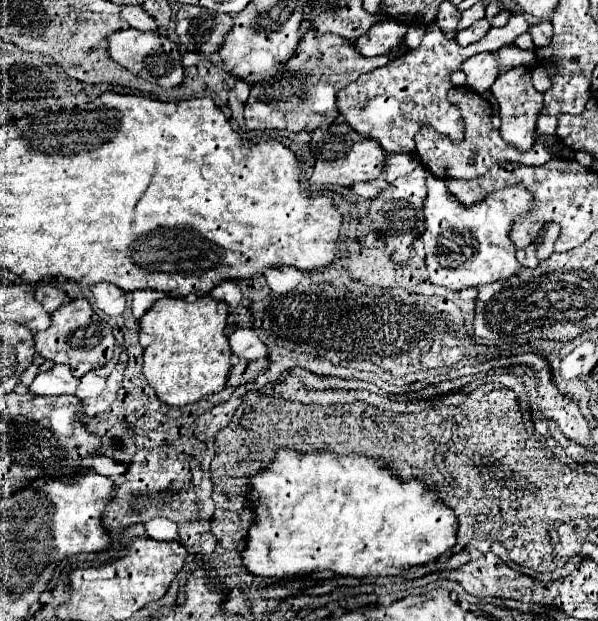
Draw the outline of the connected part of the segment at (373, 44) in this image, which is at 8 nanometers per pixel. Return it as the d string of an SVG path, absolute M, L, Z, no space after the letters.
M385 19L373 25L369 33L359 37L355 43L355 49L363 57L375 57L375 55L387 55L401 43L403 43L403 23L395 19Z

